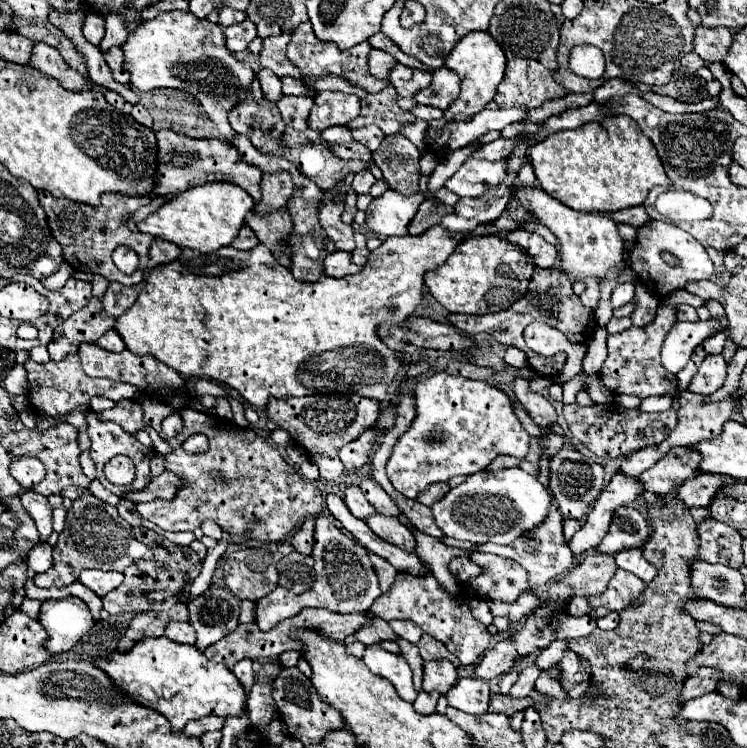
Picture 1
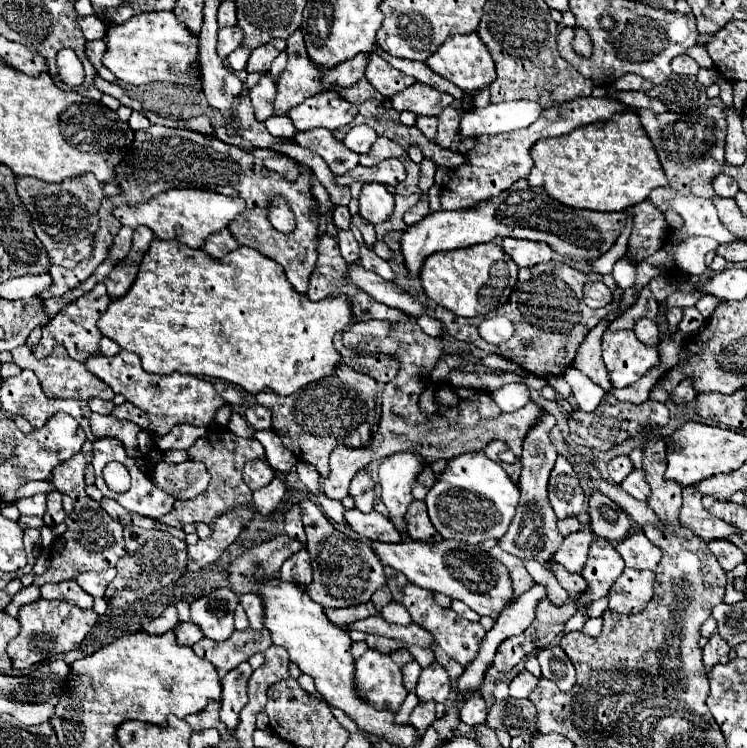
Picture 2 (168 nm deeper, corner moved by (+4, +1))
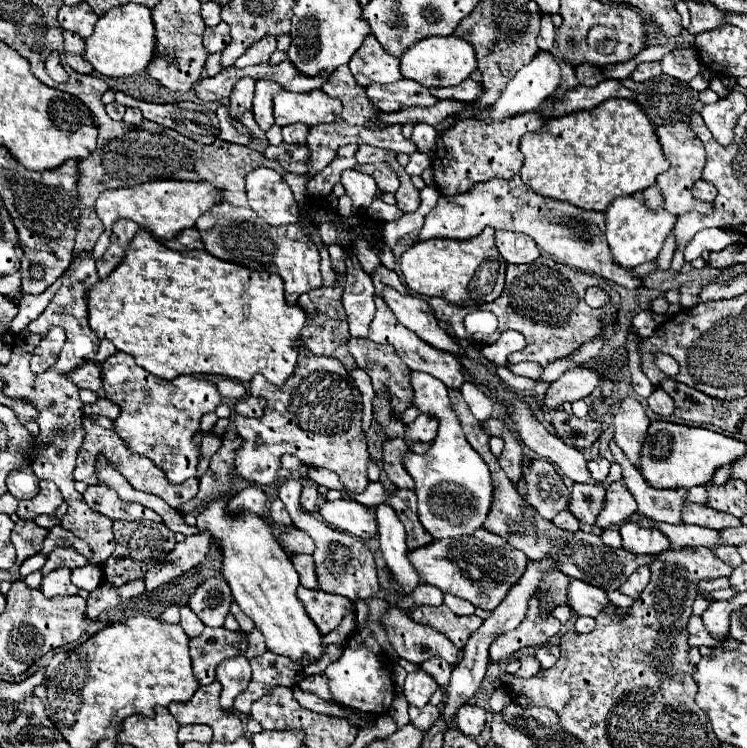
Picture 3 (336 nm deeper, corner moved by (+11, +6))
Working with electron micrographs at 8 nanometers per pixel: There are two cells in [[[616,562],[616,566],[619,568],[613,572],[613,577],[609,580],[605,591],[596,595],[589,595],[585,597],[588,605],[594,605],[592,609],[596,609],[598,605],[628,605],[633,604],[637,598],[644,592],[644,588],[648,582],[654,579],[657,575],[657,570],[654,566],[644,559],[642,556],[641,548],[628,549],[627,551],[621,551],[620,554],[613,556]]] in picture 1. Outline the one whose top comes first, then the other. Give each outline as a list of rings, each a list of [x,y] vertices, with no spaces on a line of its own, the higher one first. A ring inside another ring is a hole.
[[[641,548],[621,551],[620,554],[614,555],[613,557],[619,569],[629,571],[646,584],[651,582],[654,576],[657,575],[657,570],[654,566],[642,556]]]
[[[616,569],[613,572],[613,577],[609,580],[607,587],[605,587],[605,591],[596,595],[589,595],[585,597],[588,605],[594,605],[592,609],[596,609],[598,605],[628,605],[633,604],[637,598],[644,592],[644,588],[646,587],[646,583],[642,581],[636,575],[633,575],[629,571],[625,569]]]

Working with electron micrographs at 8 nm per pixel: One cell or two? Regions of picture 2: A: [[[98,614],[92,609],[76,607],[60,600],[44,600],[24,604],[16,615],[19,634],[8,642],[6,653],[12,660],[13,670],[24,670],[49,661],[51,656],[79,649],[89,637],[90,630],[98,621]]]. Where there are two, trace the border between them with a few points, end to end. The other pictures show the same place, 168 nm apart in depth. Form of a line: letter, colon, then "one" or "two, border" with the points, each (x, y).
A: one

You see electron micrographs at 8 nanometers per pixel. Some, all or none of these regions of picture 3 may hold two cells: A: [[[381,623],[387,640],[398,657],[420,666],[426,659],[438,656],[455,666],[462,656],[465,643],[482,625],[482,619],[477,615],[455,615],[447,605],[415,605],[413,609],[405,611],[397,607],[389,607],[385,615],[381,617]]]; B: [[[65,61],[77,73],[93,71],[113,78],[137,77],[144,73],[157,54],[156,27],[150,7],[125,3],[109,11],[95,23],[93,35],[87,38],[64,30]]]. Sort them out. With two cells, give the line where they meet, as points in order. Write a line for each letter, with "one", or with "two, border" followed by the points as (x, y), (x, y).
A: two, border (403, 612), (417, 622), (436, 628), (461, 650)
B: two, border (85, 38), (85, 47), (81, 55), (94, 70)

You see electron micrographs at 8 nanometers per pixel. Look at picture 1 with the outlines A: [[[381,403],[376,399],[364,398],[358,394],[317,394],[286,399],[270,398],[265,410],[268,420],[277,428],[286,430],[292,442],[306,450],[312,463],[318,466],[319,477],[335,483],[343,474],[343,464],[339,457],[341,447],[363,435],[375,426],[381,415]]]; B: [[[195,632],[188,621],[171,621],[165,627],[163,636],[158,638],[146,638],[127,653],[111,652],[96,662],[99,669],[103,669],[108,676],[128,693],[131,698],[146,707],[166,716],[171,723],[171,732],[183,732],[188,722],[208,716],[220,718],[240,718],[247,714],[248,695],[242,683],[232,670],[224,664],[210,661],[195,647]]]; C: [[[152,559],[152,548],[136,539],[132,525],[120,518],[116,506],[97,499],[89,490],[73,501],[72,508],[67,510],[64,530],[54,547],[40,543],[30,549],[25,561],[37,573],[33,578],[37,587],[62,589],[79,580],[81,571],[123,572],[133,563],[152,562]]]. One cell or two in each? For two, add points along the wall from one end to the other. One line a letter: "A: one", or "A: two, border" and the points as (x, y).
A: one
B: two, border (163, 636), (175, 642), (194, 645)
C: two, border (53, 547), (51, 549), (51, 565), (46, 570), (37, 573)

